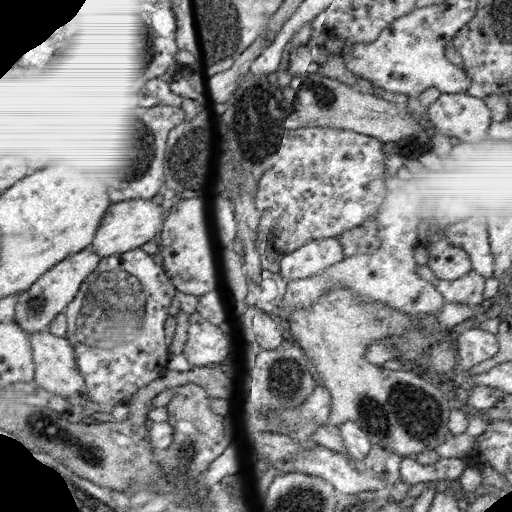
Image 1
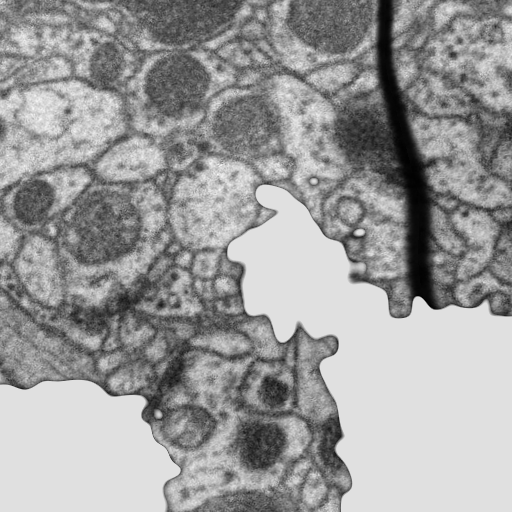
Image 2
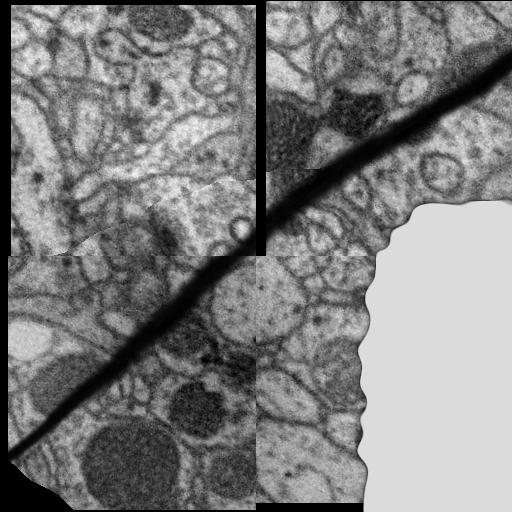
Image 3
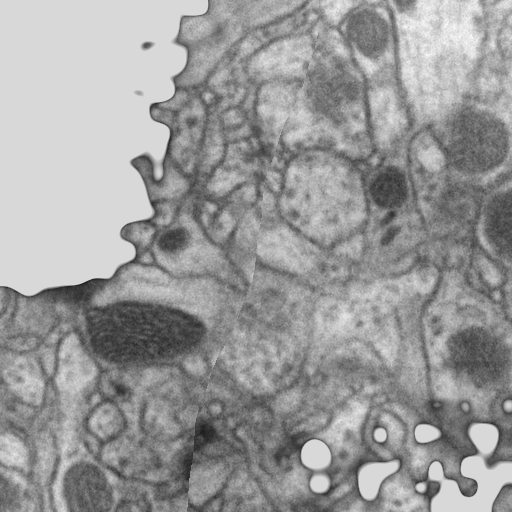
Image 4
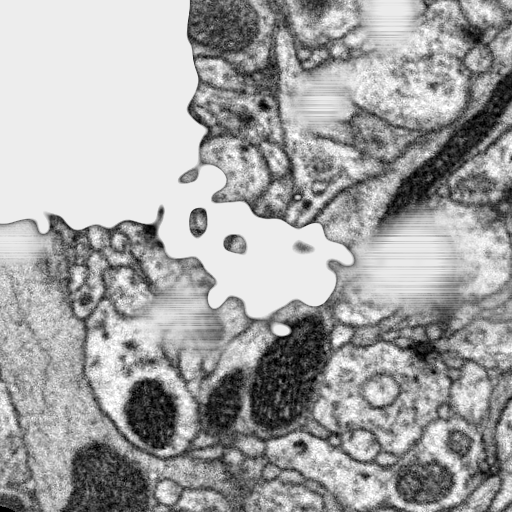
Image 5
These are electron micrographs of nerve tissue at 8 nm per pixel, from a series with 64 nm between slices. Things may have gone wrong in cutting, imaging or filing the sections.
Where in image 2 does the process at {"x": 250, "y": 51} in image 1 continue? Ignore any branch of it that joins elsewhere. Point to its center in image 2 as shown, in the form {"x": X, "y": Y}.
{"x": 327, "y": 79}

